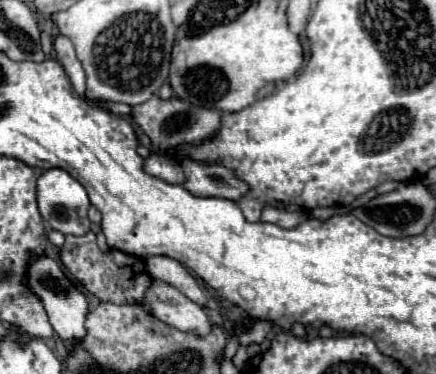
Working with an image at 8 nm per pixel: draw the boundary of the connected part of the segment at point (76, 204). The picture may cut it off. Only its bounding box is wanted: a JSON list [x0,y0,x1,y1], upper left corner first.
[37,168,89,236]

